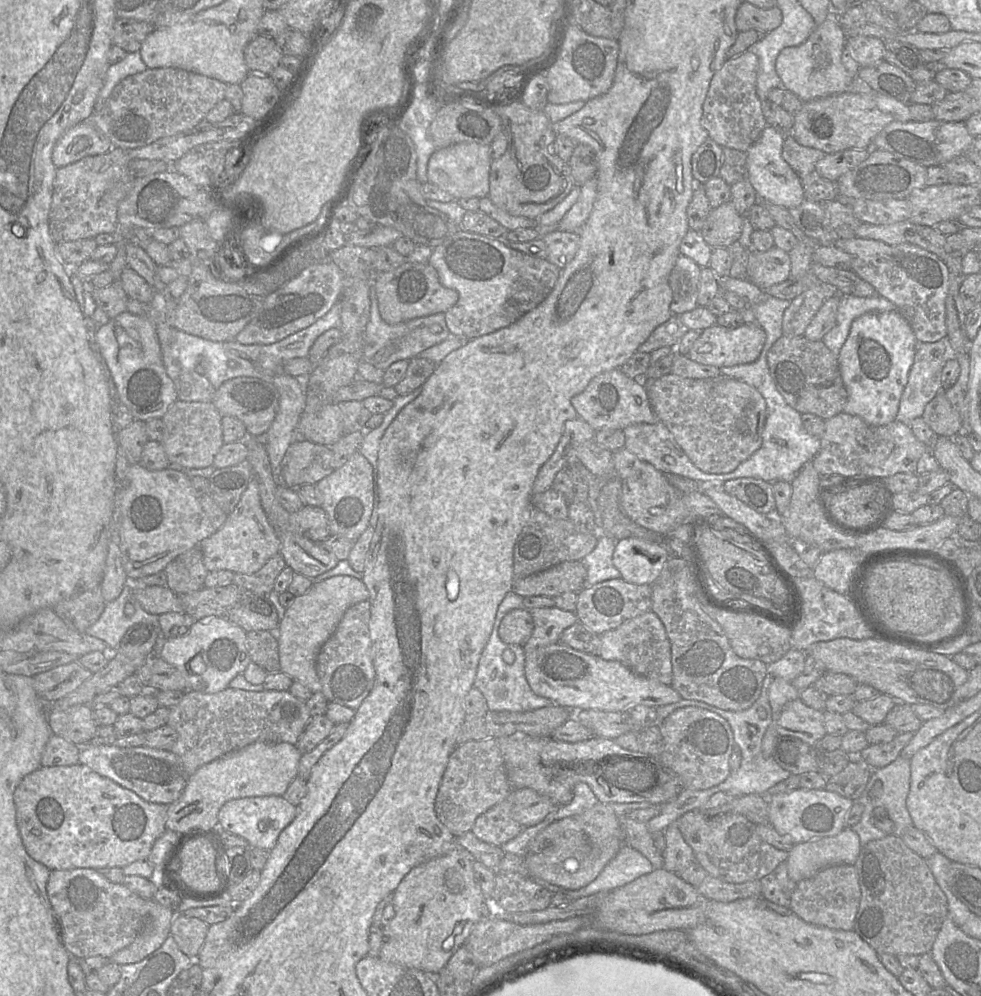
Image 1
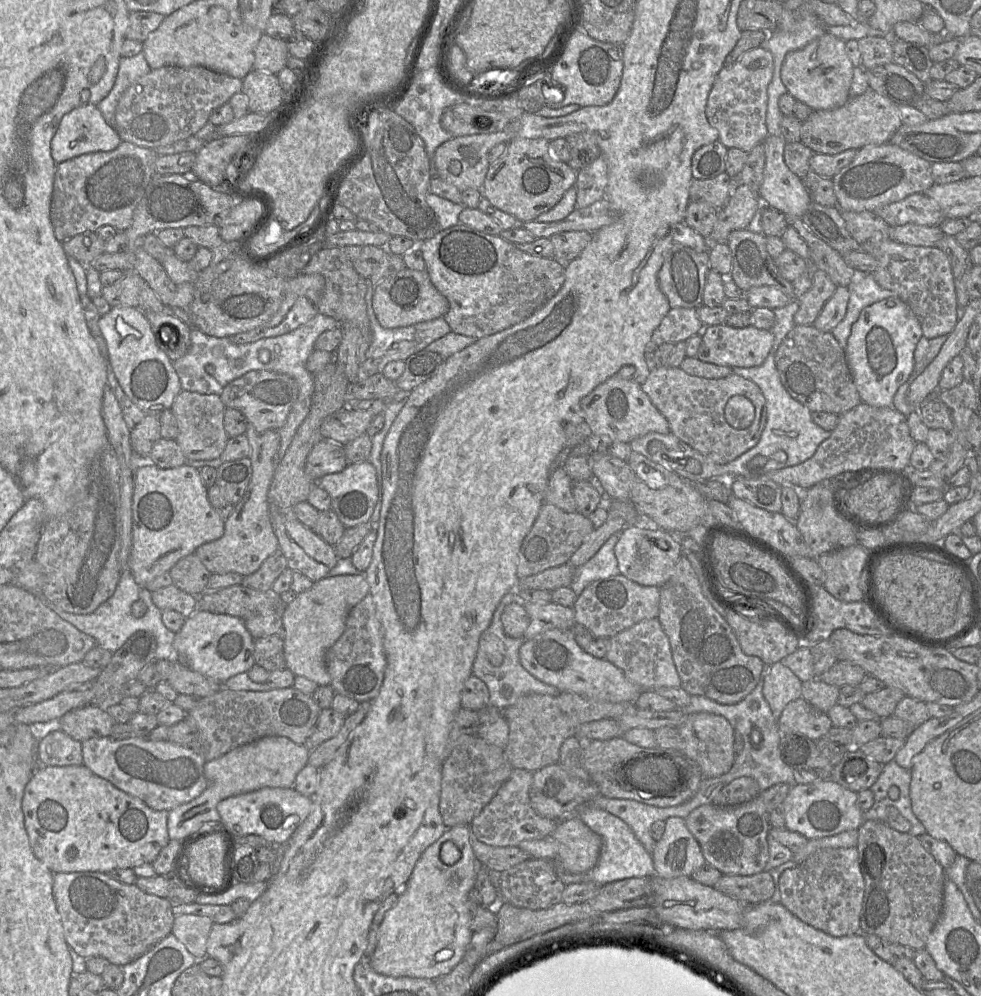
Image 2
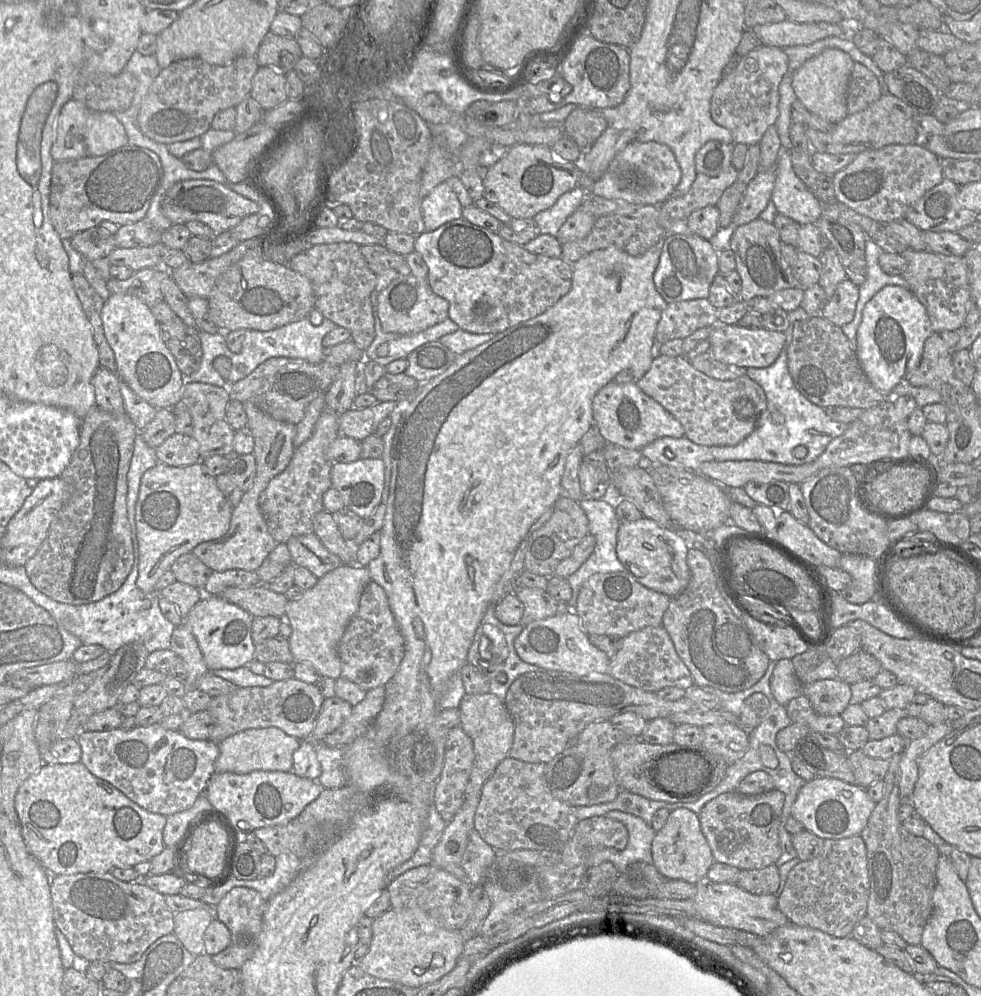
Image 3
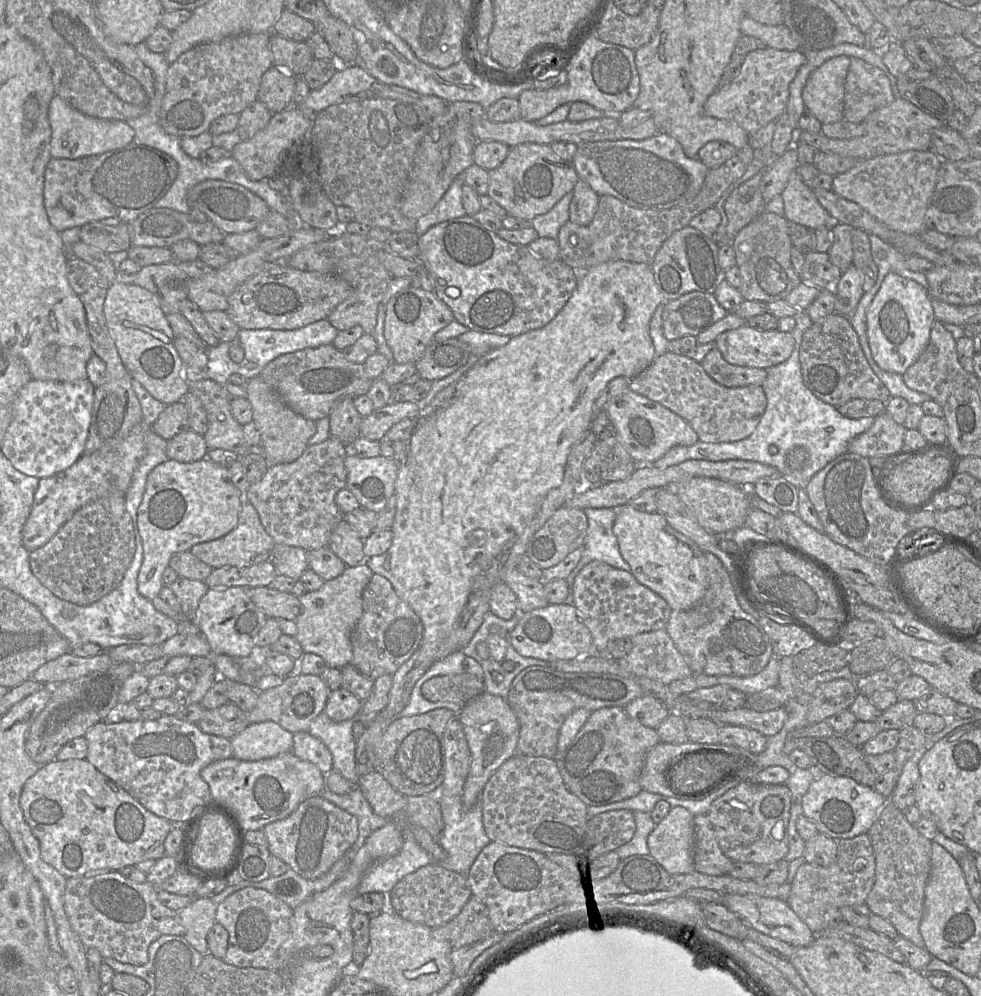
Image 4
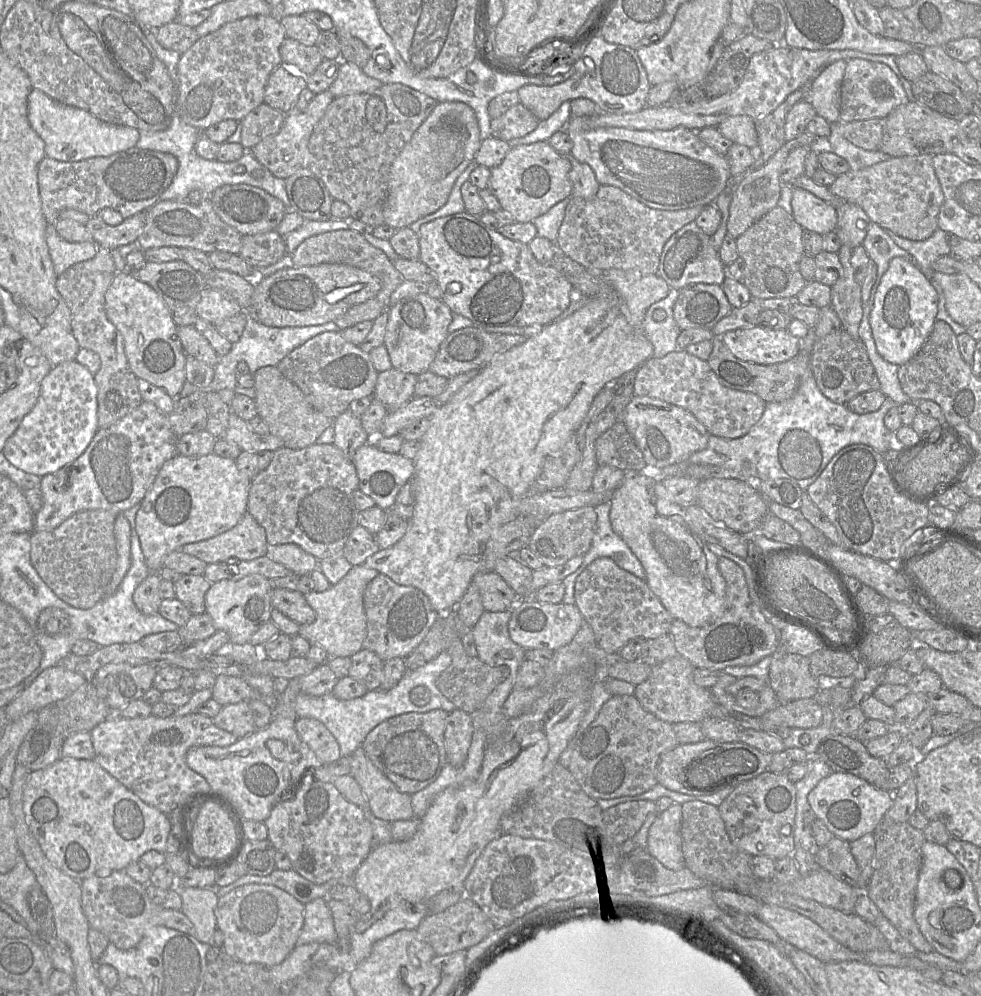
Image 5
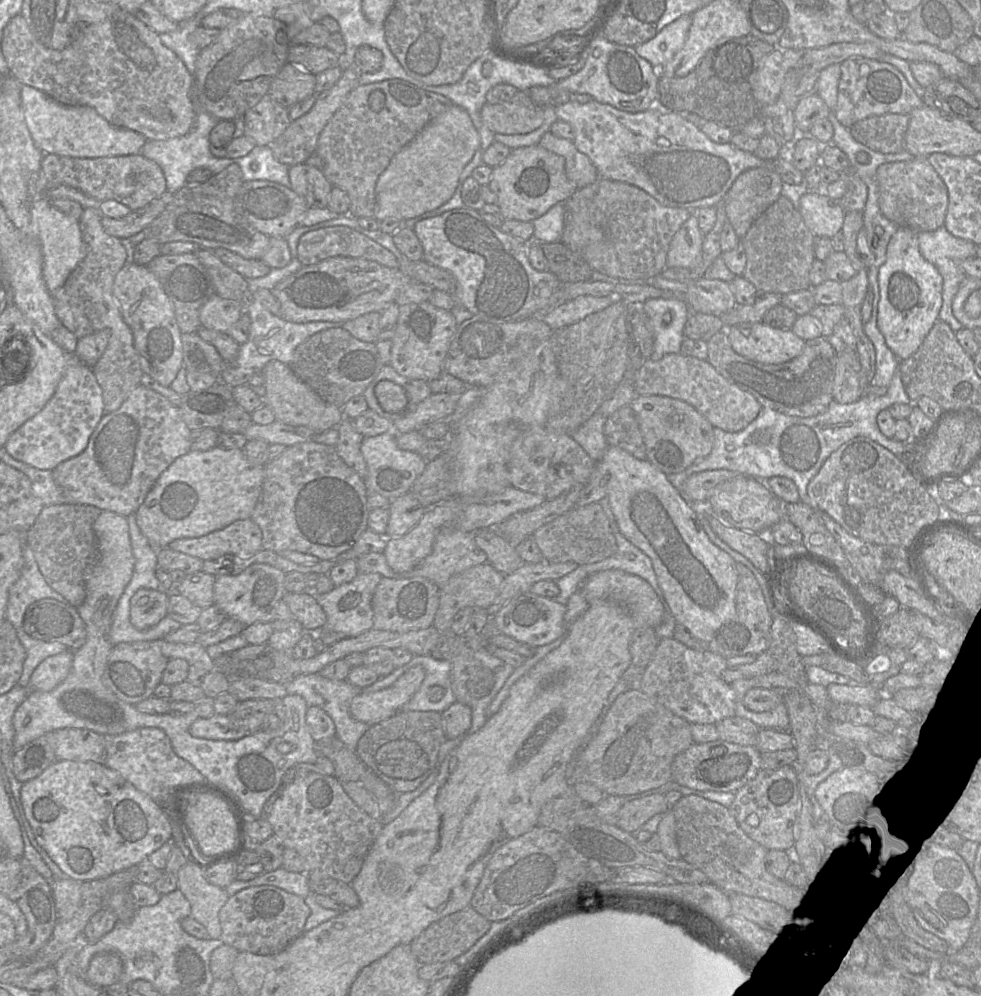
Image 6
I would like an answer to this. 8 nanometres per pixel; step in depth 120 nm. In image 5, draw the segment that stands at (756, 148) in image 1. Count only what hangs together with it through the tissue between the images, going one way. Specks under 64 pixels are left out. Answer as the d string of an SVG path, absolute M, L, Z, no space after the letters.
M794 187L791 200L794 220L804 229L824 235L837 224L837 205L826 202L807 190Z

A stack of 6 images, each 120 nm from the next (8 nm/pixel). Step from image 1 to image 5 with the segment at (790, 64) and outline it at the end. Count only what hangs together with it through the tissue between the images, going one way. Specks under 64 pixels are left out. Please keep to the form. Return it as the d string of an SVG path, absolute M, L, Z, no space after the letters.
M839 59L820 70L806 88L806 97L818 116L835 123L840 115L840 91L846 60Z

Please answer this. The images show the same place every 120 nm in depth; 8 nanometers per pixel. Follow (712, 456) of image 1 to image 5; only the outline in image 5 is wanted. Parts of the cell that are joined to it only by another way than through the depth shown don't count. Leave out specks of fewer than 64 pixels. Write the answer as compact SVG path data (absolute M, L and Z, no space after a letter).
M684 350L670 352L662 358L650 358L637 369L635 396L657 398L691 412L710 435L735 439L746 435L762 417L766 402L751 392L722 385L708 361Z

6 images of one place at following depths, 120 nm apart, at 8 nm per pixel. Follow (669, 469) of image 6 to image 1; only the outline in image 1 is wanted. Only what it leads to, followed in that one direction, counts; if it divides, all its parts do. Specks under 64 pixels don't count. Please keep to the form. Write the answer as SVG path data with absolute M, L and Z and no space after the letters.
M621 369L607 371L593 378L582 393L572 398L571 403L578 416L595 431L624 430L633 424L655 424L659 421L650 404L644 383L640 379L629 378Z

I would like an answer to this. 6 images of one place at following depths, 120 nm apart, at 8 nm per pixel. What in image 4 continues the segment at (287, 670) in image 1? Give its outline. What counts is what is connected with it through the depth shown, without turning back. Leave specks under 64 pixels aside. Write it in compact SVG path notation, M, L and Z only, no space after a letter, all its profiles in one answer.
M365 564L355 567L347 566L342 574L332 580L325 581L318 590L308 591L303 596L298 597L301 603L301 612L295 619L298 629L295 639L301 645L304 653L319 655L327 666L333 668L341 669L351 662L353 650L350 636L363 614L362 594L373 575L372 570Z

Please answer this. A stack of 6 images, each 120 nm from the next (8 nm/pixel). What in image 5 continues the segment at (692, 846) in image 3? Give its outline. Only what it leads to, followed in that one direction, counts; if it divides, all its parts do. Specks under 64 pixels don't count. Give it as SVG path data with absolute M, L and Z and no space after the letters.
M674 803L658 814L648 833L647 851L671 870L685 867L681 822L682 805Z

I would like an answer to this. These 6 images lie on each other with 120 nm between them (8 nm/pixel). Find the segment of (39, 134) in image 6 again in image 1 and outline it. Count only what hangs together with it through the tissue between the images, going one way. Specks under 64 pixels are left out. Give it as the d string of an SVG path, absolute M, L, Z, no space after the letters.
M82 121L59 138L53 148L52 160L56 168L60 168L87 156L107 153L113 148L115 147L107 137L88 121Z

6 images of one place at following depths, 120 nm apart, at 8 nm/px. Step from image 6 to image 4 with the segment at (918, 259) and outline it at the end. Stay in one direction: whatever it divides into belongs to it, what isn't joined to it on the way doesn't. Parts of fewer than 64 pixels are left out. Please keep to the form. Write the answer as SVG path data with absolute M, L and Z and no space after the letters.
M887 274L866 313L868 342L875 363L885 371L902 375L925 350L935 320L932 299L925 287L898 274Z

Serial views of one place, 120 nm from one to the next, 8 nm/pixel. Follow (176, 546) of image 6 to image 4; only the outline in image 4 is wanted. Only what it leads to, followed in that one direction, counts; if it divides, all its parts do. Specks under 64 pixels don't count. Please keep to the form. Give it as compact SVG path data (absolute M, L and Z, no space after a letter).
M244 495L237 526L231 532L217 540L194 545L190 549L190 552L213 569L232 566L250 567L269 561L275 545L274 540L262 525L256 509Z

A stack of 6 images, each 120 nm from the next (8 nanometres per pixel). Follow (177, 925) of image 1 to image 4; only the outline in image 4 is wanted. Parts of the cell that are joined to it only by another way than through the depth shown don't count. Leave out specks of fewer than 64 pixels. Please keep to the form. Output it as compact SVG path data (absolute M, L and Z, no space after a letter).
M194 897L178 913L185 928L183 937L199 953L208 953L207 935L216 922L217 905L210 898Z

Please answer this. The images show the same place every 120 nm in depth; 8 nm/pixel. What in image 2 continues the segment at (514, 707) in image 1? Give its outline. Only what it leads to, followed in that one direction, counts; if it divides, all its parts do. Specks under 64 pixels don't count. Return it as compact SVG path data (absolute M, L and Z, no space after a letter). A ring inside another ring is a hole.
M517 589L514 591L508 592L502 597L501 601L499 602L493 614L491 624L485 630L485 632L487 633L494 634L504 646L503 663L500 666L493 666L490 663L489 657L486 653L485 639L484 639L484 632L483 632L479 640L479 647L478 647L477 654L472 667L472 675L481 679L486 684L489 690L490 705L498 709L505 709L509 705L512 705L514 702L516 702L518 698L526 694L536 693L536 694L547 694L551 696L556 696L560 693L560 691L556 687L543 683L542 681L532 676L520 663L519 650L522 644L524 643L525 639L523 637L522 638L510 637L504 631L504 628L501 622L501 615L503 613L504 608L508 604L515 601L519 601ZM503 687L511 688L511 693L509 697L504 696L506 694L504 691L501 692Z

